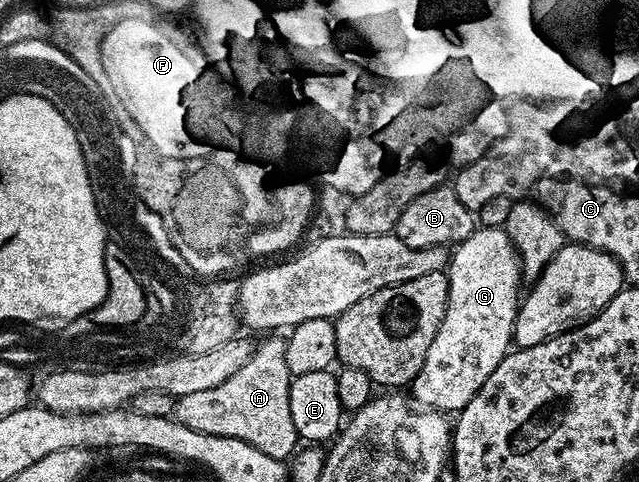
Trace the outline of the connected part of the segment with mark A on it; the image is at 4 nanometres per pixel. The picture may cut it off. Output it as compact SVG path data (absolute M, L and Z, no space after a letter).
M285 339L266 340L255 347L252 358L248 358L228 382L220 382L220 386L212 386L212 390L177 397L176 419L192 430L240 438L272 458L286 460L295 455L300 444L296 426L292 426L292 410L288 406L291 379Z

